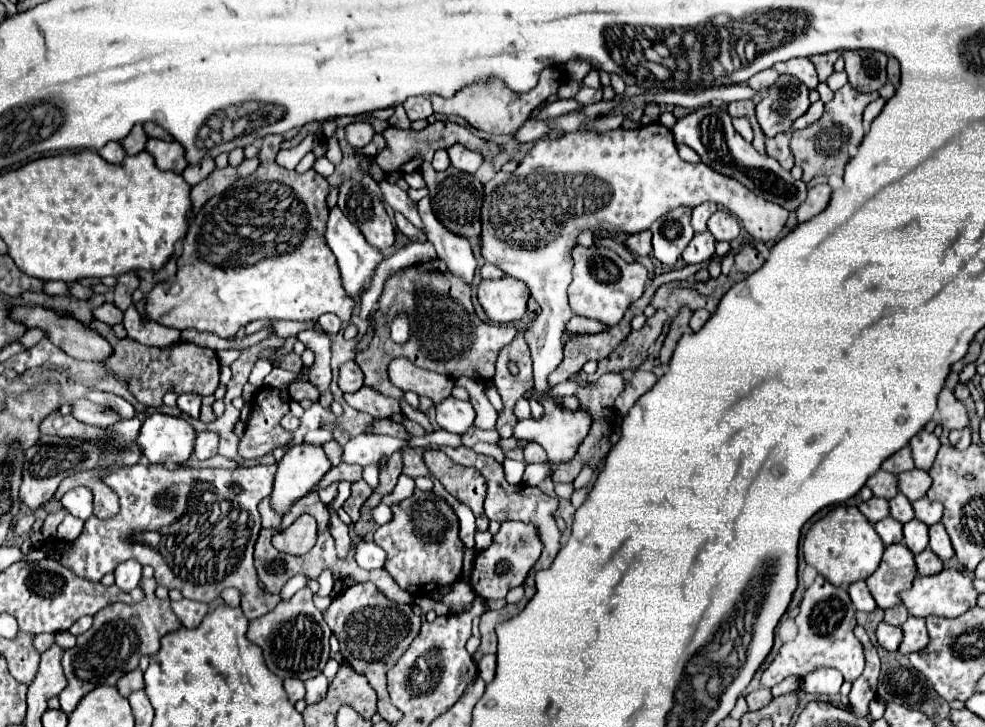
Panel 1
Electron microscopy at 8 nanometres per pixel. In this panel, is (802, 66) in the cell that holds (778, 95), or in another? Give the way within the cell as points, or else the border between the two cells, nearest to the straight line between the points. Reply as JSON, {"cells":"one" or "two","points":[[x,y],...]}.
{"cells":"two","points":[[780,75],[788,74],[795,76],[810,91]]}

